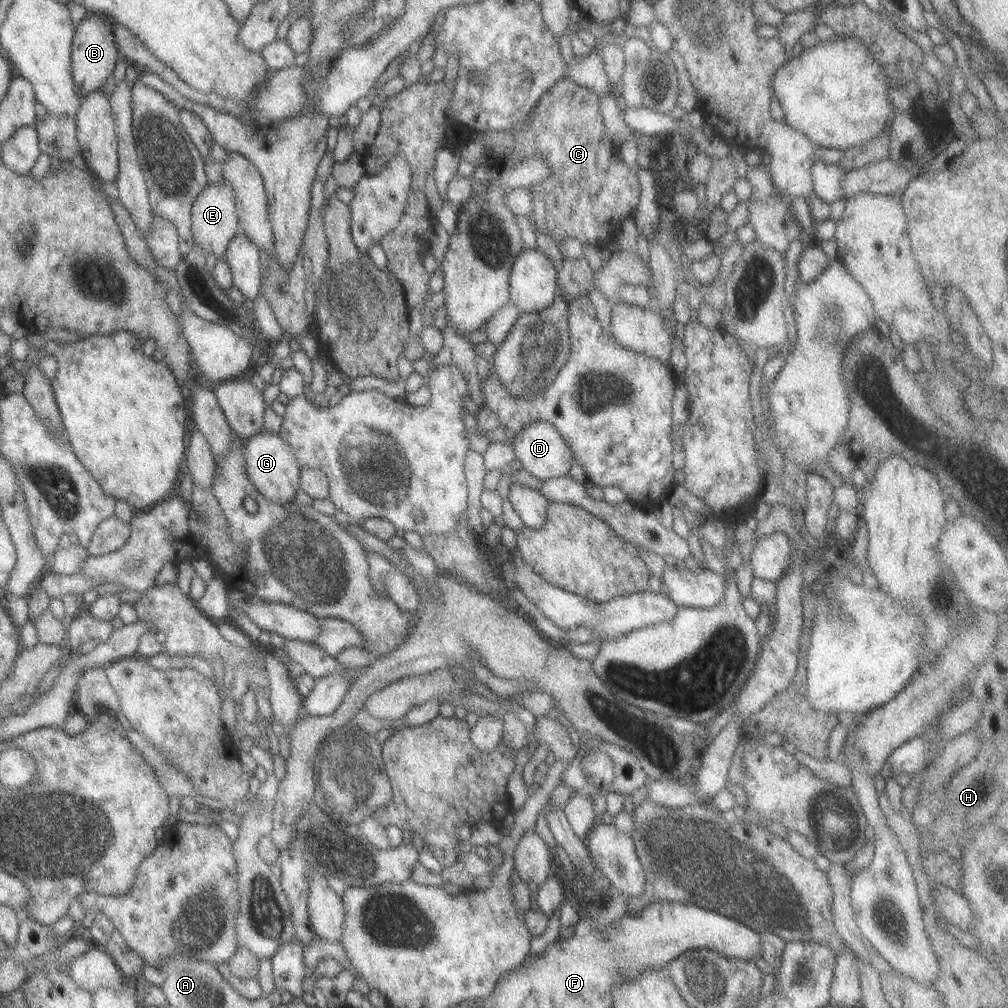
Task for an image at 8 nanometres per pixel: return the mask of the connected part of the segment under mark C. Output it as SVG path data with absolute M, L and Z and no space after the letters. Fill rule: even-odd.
M560 79L539 96L535 108L530 111L531 116L526 127L519 134L512 135L505 131L480 132L482 151L485 151L490 159L489 169L496 166L513 167L535 154L541 154L547 160L549 172L547 176L537 186L527 188L529 194L533 196L531 198L533 210L529 212L527 218L535 234L537 232L547 234L557 244L567 238L575 238L581 245L603 246L603 242L611 242L605 238L615 236L618 233L618 225L622 221L634 218L639 202L639 183L635 171L627 168L623 161L615 156L617 146L605 134L597 108L597 99L596 94L589 89L577 86L570 80Z

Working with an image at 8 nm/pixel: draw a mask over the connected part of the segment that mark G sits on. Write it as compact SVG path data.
M265 430L245 441L245 448L243 448L245 477L269 504L284 506L284 504L294 500L294 495L299 491L300 469L295 457L293 457L293 452L290 450L289 446L279 437L279 434L271 434Z

